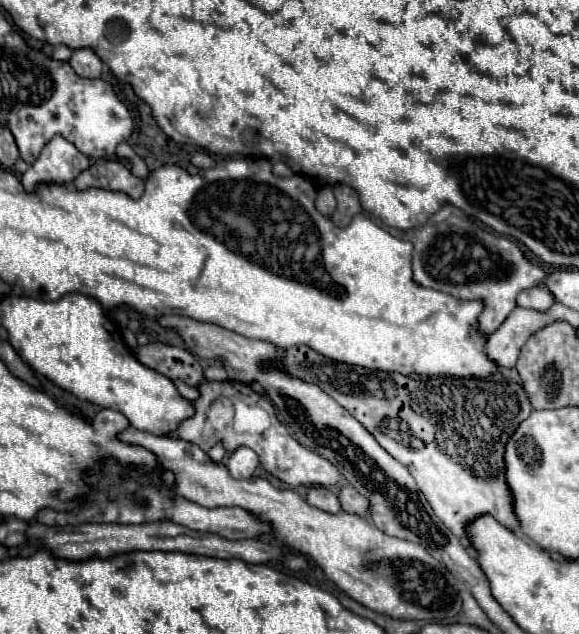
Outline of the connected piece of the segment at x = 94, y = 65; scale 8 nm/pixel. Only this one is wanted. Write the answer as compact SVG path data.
M89 48L83 50L75 50L69 58L71 68L75 70L77 76L81 78L99 78L101 76L101 66L103 62L97 58L97 54Z

